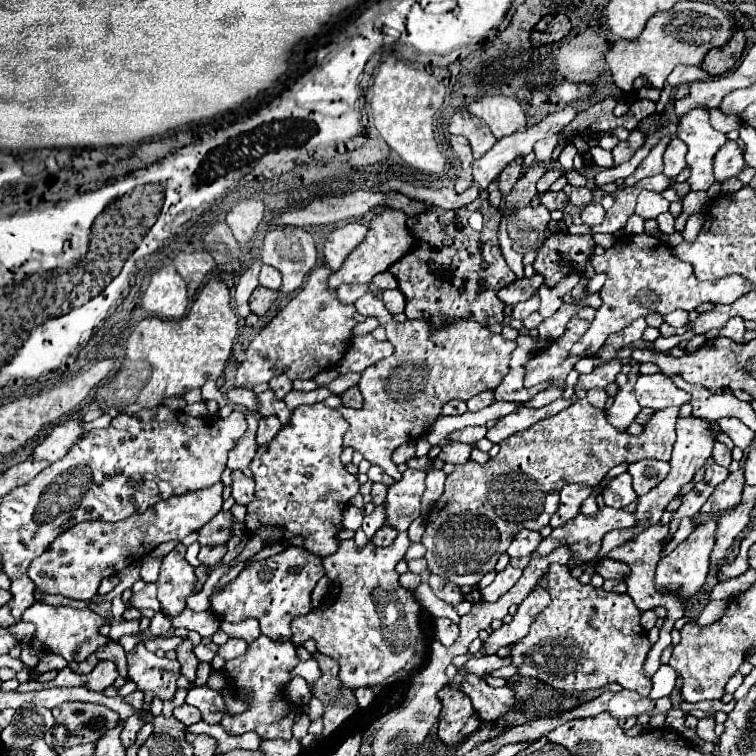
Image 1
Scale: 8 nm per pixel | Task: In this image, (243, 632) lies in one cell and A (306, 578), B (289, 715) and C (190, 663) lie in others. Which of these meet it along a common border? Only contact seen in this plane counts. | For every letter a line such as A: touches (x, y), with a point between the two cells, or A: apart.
A: touches (244, 620)
B: touches (255, 639)
C: apart

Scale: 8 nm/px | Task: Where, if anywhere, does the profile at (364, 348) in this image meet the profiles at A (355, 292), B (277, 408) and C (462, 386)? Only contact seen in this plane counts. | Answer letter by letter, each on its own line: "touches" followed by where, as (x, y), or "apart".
A: apart
B: apart
C: touches (384, 358)

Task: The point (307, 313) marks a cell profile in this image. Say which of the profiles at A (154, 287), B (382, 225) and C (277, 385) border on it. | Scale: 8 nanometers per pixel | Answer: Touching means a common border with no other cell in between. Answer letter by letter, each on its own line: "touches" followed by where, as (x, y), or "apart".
A: apart
B: touches (328, 284)
C: touches (278, 374)

